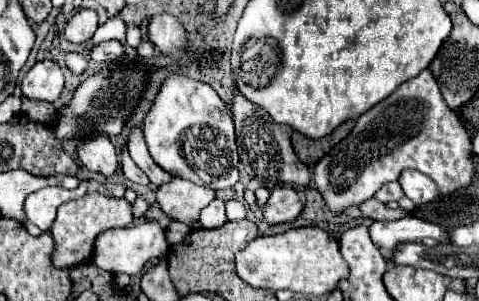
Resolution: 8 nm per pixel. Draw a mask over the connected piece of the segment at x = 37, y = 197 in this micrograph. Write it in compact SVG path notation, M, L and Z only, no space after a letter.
M88 179L80 181L80 185L72 191L62 189L62 187L44 187L36 193L32 193L30 197L26 197L24 203L24 215L28 219L28 223L38 225L42 231L48 231L56 219L56 209L62 203L68 203L72 199L78 199L82 195L88 193Z

